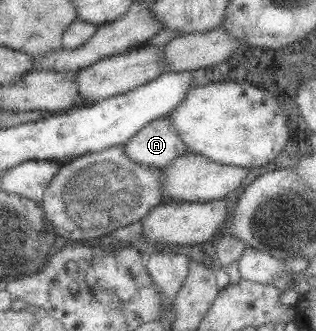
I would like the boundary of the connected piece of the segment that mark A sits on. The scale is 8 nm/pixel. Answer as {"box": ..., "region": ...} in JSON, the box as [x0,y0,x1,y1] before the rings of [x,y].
{"box":[122,115,187,168],"region":[[[168,115],[149,121],[140,131],[137,131],[126,143],[122,145],[125,154],[135,163],[157,168],[166,167],[172,163],[176,156],[186,154],[187,147],[181,141],[177,131],[172,127],[173,123],[169,120]]]}

